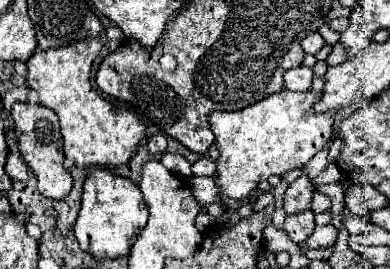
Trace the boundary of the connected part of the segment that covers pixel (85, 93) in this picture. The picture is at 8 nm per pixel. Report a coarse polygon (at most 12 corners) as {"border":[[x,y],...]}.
{"border":[[100,39],[36,49],[28,87],[76,167],[130,161],[146,125],[92,91]]}

